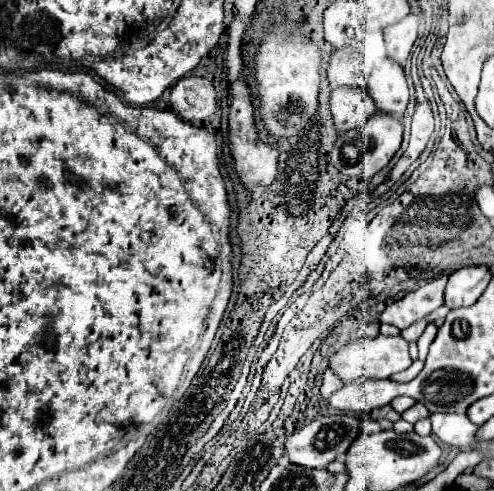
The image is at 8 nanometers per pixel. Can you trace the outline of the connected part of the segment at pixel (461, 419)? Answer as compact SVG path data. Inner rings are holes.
M431 414L429 420L433 434L449 446L469 450L469 446L475 442L477 426L465 414Z

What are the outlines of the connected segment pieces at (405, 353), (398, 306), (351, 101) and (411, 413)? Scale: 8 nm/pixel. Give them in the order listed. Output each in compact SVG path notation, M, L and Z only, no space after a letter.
M377 336L375 340L351 340L337 354L331 356L333 372L343 382L355 382L357 378L389 378L395 372L401 372L411 366L409 344L401 336Z
M441 276L437 282L429 282L415 292L405 294L401 300L389 304L385 312L381 314L381 322L393 324L399 330L409 328L435 308L443 304L443 290L445 290L445 280L447 276Z
M337 88L331 90L331 114L337 134L345 134L359 128L375 112L373 100L361 88Z
M413 404L413 406L403 414L403 420L415 424L417 420L423 420L423 418L427 418L427 416L429 416L429 410L427 410L425 406L421 406L421 404Z

